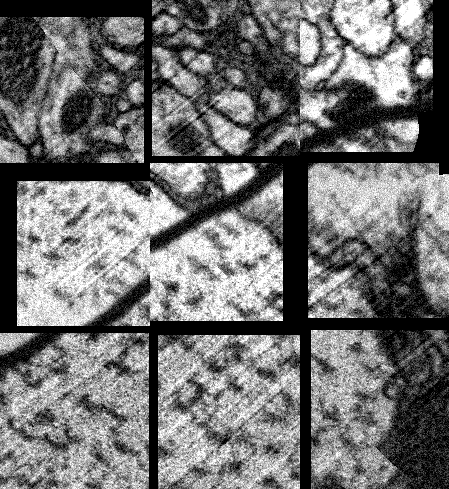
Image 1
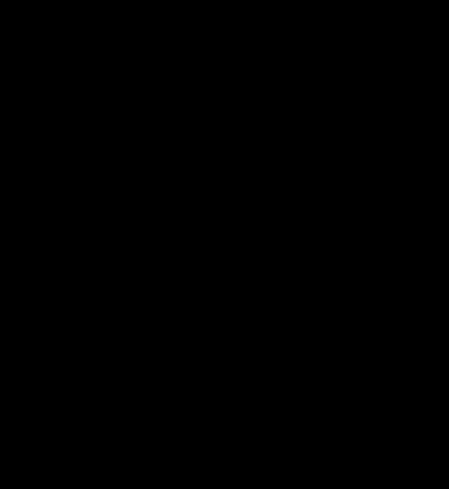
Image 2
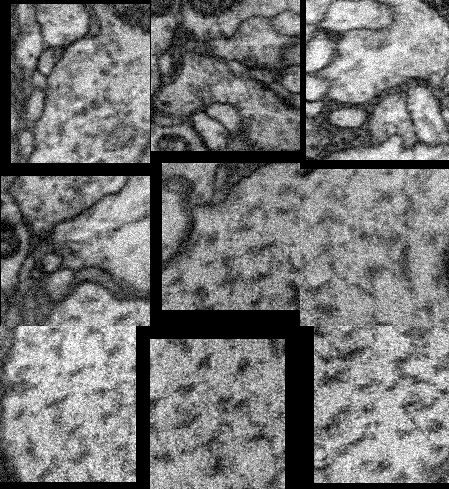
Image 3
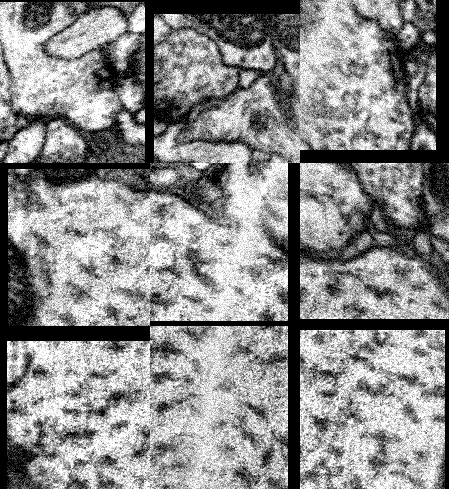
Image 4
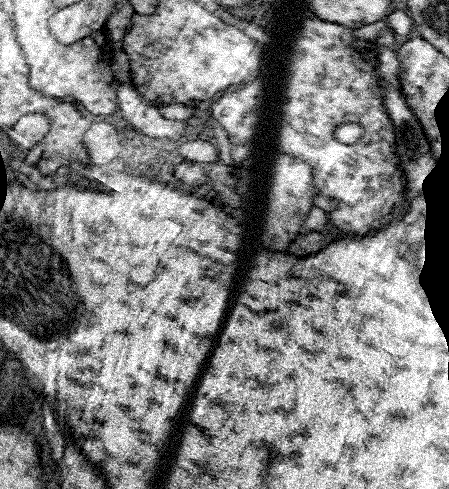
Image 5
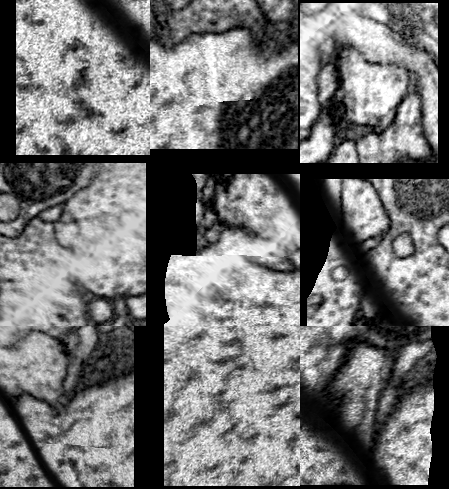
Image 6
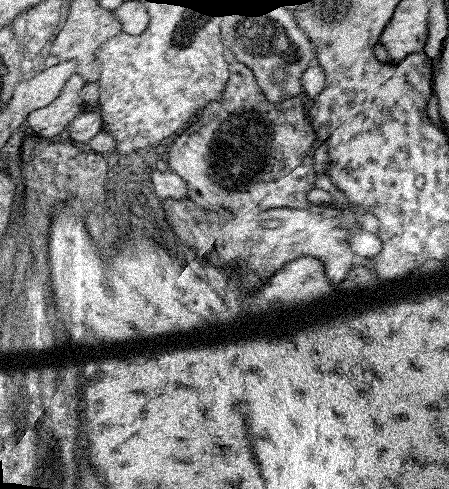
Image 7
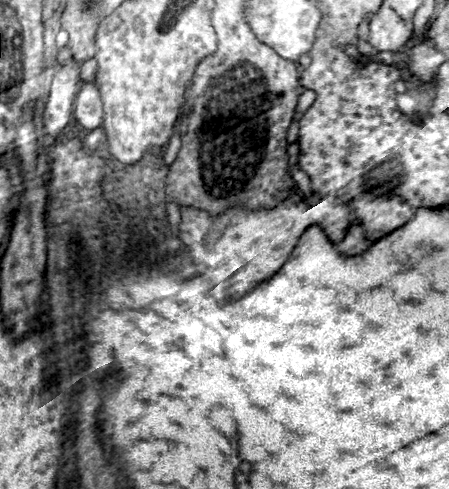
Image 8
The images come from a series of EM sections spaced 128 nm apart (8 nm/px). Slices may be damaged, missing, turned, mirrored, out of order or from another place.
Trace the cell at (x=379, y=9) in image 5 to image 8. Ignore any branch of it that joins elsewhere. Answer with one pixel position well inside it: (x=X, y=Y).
(x=390, y=30)

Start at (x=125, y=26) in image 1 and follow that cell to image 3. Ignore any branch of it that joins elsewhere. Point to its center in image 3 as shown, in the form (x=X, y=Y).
(x=351, y=15)

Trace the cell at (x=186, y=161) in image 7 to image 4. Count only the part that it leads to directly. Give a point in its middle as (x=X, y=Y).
(x=254, y=117)

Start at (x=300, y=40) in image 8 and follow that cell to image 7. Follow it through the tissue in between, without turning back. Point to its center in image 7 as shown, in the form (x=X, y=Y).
(x=261, y=34)

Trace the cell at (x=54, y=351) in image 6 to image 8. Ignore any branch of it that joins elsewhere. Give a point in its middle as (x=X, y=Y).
(x=246, y=245)

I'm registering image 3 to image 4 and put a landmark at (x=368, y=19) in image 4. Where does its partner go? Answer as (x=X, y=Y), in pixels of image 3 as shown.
(x=69, y=36)

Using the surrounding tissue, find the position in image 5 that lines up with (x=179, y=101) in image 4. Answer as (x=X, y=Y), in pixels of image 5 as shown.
(x=182, y=79)

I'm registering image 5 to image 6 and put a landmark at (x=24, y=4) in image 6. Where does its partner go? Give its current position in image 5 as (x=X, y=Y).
(x=299, y=367)

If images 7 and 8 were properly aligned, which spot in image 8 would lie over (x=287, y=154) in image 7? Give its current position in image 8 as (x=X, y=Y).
(x=274, y=114)

